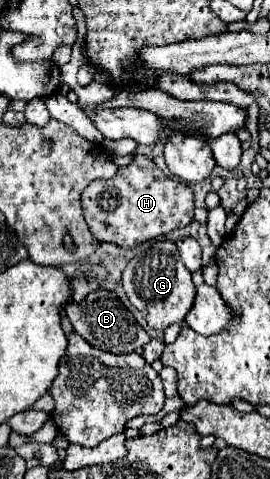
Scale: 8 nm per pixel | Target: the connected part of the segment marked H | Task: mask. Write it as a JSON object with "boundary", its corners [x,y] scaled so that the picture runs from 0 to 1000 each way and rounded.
{"boundary":[[[496,324],[481,344],[437,353],[430,370],[341,378],[311,395],[304,436],[348,499],[437,516],[504,516],[511,507],[704,470],[719,461],[719,407],[689,382],[615,370],[563,332]]]}

